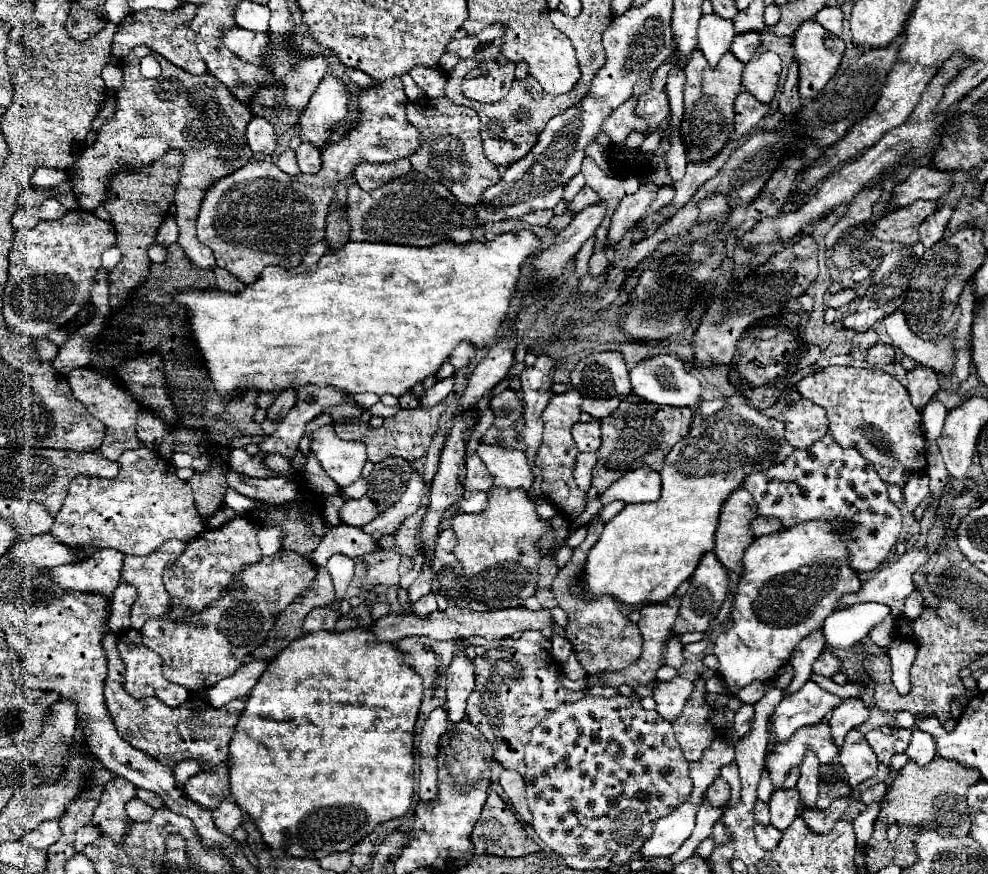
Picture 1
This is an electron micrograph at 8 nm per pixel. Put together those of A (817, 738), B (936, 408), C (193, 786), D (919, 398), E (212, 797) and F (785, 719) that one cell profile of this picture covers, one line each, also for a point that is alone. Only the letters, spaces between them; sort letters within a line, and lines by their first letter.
A
B
C E
D
F

